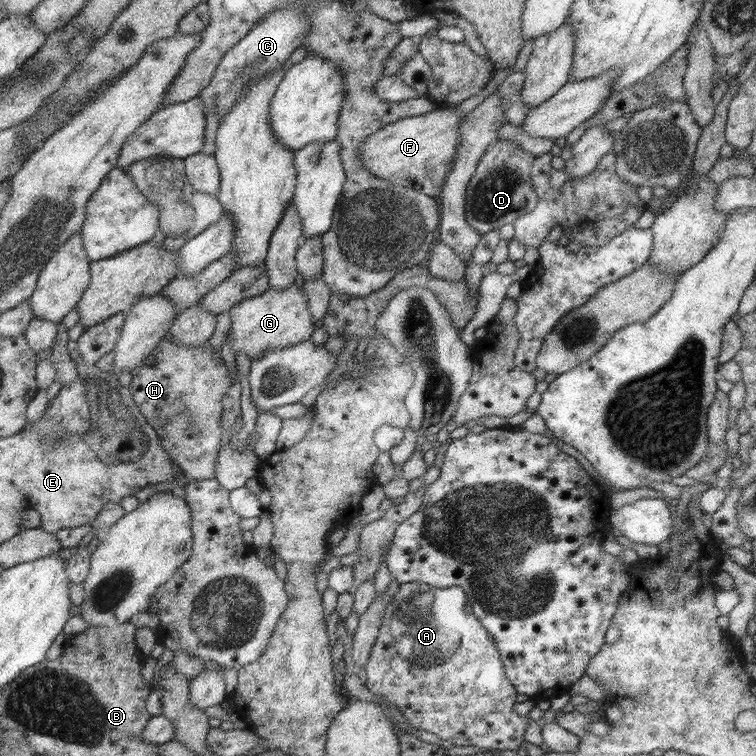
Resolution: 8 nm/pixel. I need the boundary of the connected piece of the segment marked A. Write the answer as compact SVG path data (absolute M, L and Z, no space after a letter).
M416 582L399 584L397 591L391 597L391 601L385 607L383 617L381 617L381 627L379 627L379 632L371 647L367 663L364 665L365 682L362 683L373 695L382 697L388 703L395 705L401 714L405 716L405 720L409 722L411 727L434 734L441 741L449 741L454 746L476 746L477 748L492 749L493 751L510 750L517 752L522 747L521 743L524 740L527 718L521 718L511 710L511 707L515 704L517 693L514 690L514 686L506 678L506 671L501 659L499 659L499 651L497 651L491 635L477 621L477 617L473 615L471 605L469 605L465 596L463 589L457 585L432 587L429 584Z

